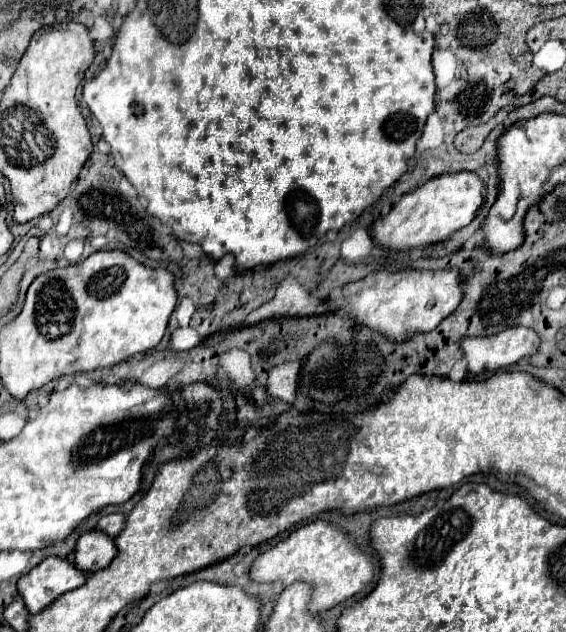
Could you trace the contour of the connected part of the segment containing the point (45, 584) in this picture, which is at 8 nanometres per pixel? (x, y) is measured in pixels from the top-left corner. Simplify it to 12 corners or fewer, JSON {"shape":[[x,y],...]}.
{"shape":[[47,557],[19,579],[27,609],[37,615],[81,587],[85,573]]}

